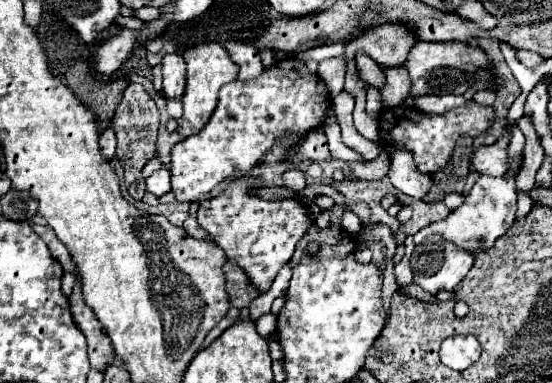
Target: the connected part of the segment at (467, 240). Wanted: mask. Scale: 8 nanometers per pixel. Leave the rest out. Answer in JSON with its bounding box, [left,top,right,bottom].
[414,126,526,256]

